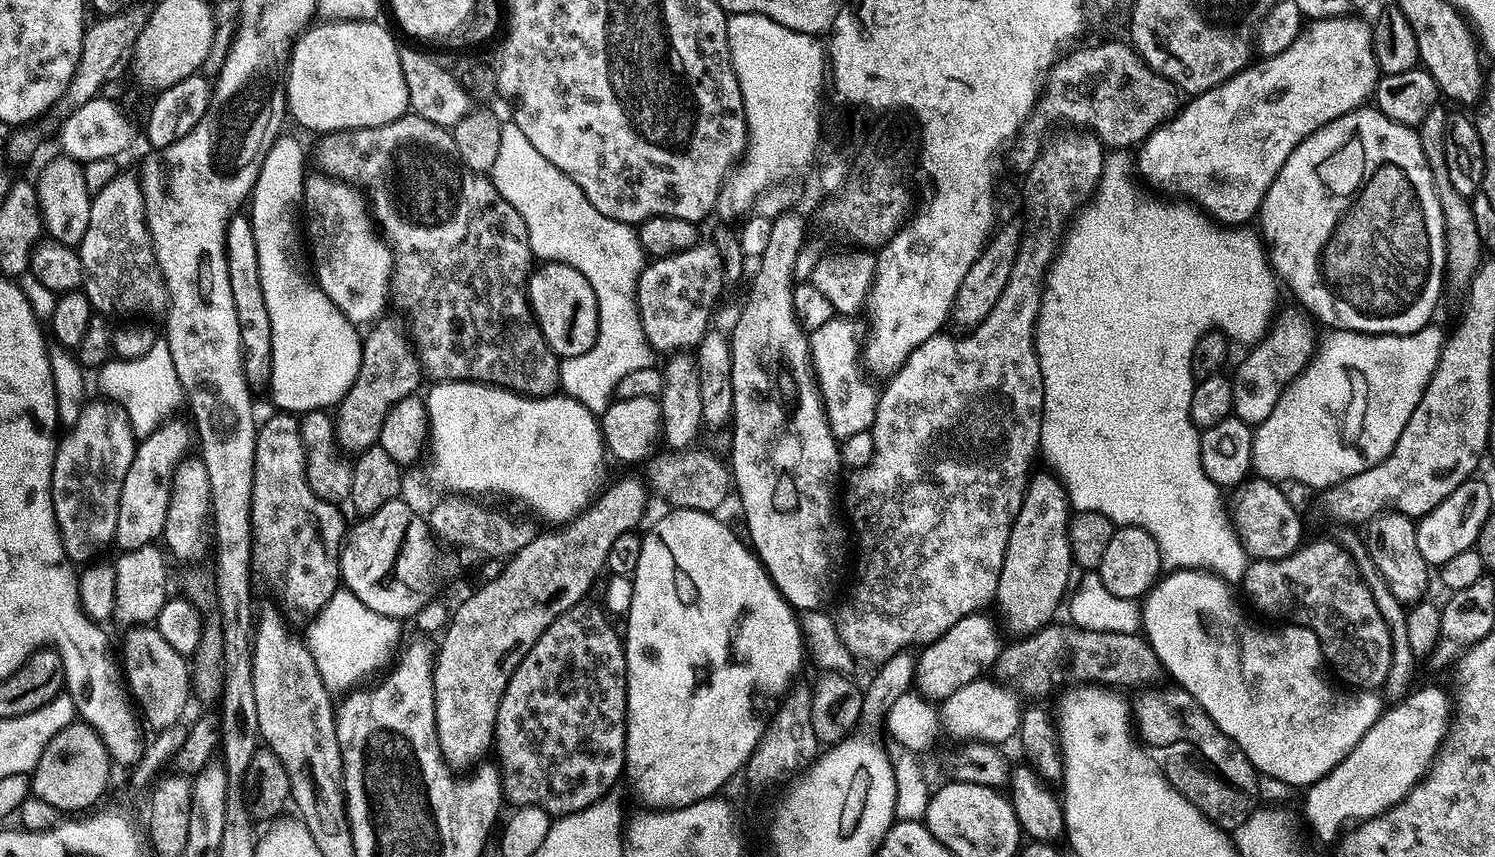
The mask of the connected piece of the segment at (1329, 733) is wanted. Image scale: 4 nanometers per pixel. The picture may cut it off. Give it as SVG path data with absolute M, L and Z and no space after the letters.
M1203 570L1171 571L1153 587L1143 603L1143 635L1158 654L1160 660L1163 661L1165 671L1176 678L1175 683L1184 691L1189 692L1204 707L1209 718L1243 750L1246 758L1256 768L1257 773L1281 779L1282 782L1291 786L1297 786L1297 784L1311 786L1316 781L1321 780L1330 770L1337 768L1348 757L1350 750L1354 750L1354 746L1358 746L1358 742L1362 742L1362 738L1372 729L1374 722L1382 714L1382 707L1380 708L1381 697L1372 690L1345 690L1343 687L1340 687L1340 689L1328 684L1327 678L1324 677L1326 661L1320 649L1318 638L1310 629L1297 624L1272 626L1276 628L1259 628L1256 624L1248 624L1246 617L1239 616L1236 613L1236 604L1232 601L1231 591L1233 592L1233 589L1227 580L1221 580L1220 577L1213 576L1210 572Z

